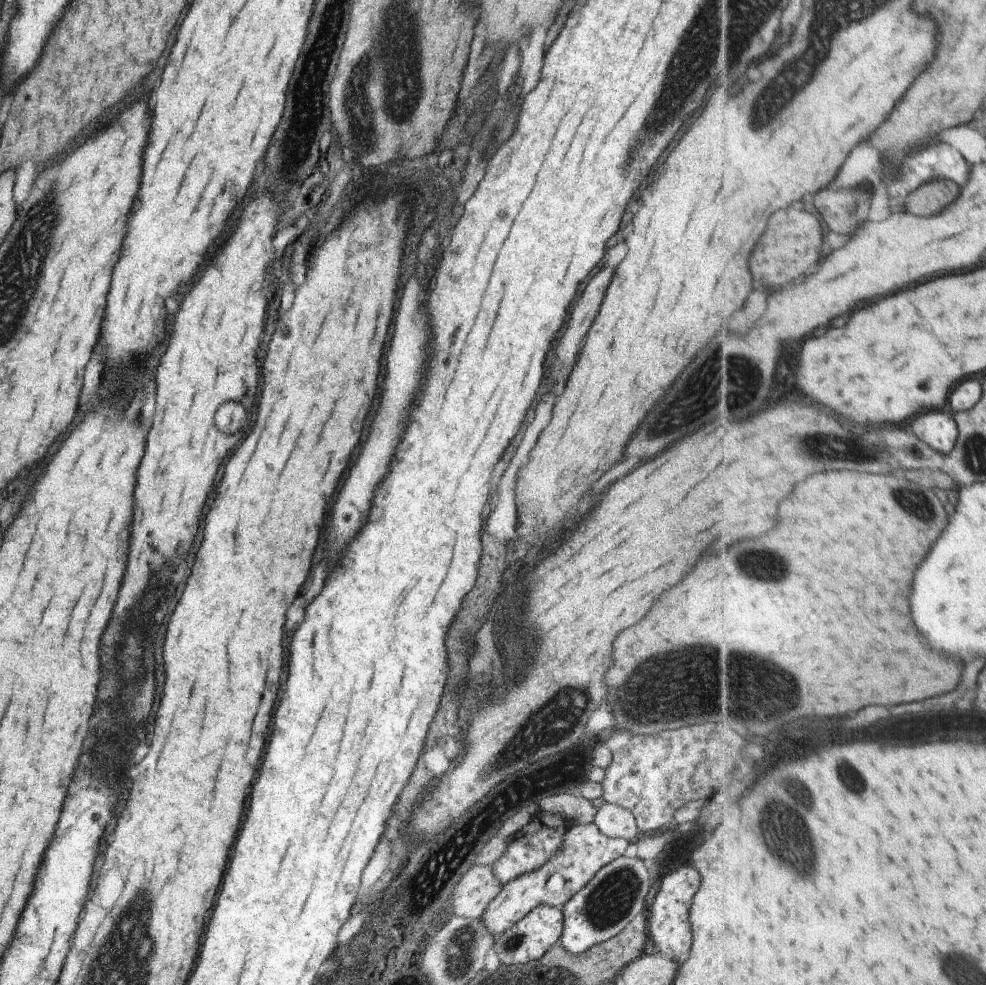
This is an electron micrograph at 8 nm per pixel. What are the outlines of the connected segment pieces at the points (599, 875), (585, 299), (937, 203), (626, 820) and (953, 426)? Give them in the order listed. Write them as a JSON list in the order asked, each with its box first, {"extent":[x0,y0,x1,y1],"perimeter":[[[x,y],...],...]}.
[{"extent":[559,855,649,953],"perimeter":[[[621,855],[608,862],[560,908],[562,931],[559,944],[569,952],[580,953],[594,944],[609,940],[643,911],[649,887],[648,872],[639,857]]]},{"extent":[551,268,614,382],"perimeter":[[[601,268],[585,286],[585,290],[581,292],[577,304],[571,310],[567,328],[559,340],[559,346],[555,350],[555,360],[551,364],[551,376],[553,382],[563,382],[563,378],[567,376],[567,372],[563,374],[563,364],[565,364],[565,356],[567,354],[577,354],[581,338],[585,336],[587,328],[591,326],[591,320],[595,318],[595,312],[605,296],[605,290],[609,286],[611,280],[611,272],[614,268]]]},{"extent":[907,180,961,217],"perimeter":[[[939,180],[939,182],[931,182],[925,184],[923,188],[919,188],[909,192],[907,210],[915,215],[928,217],[931,214],[939,214],[939,210],[951,206],[961,194],[959,184],[951,182],[951,180]]]},{"extent":[592,803,638,840],"perimeter":[[[604,803],[596,809],[592,822],[601,834],[608,837],[634,840],[638,836],[633,815],[611,803]]]},{"extent":[913,409,959,453],"perimeter":[[[948,409],[925,412],[913,422],[915,434],[935,450],[950,453],[959,438],[958,424]]]}]

